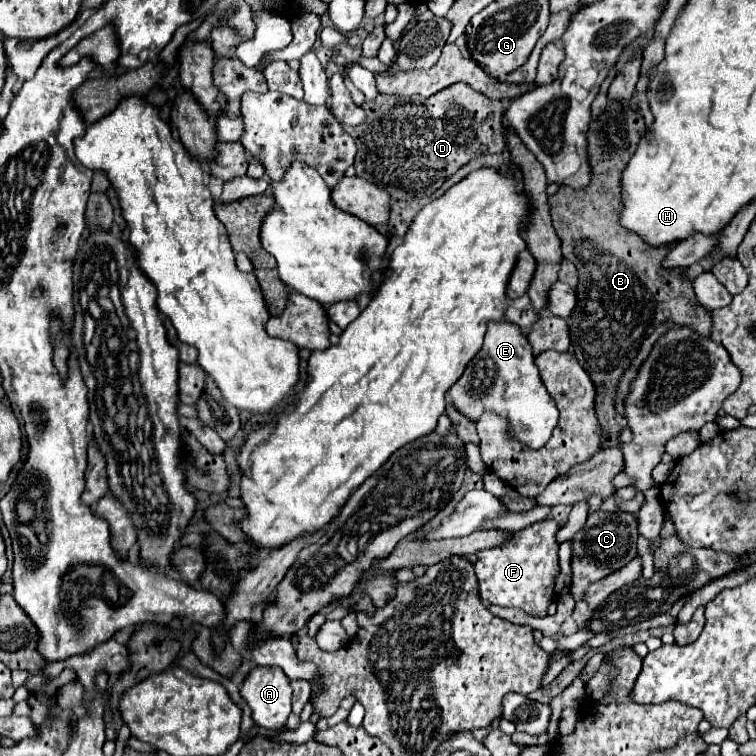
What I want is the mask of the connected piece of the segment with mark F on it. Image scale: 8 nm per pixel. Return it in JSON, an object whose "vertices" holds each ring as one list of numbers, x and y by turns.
{"vertices":[[546,519,518,531,516,537,506,541,502,547,480,551,480,559,474,563,480,581,480,597,490,601,492,605,514,607,532,617,546,617,550,603,556,601,554,587,556,577,560,575,556,541,558,529,560,527,554,519]]}

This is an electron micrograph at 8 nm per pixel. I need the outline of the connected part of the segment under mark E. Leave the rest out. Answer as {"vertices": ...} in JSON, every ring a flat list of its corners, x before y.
{"vertices":[[506,321,488,323,484,345,468,365,478,365,478,385,470,377,458,379,452,389,448,389,452,405,470,421,478,421,484,411,496,413,508,421,506,433,510,439,516,439,532,449,540,449,542,445,546,445,558,423,558,409,544,383,540,381,532,347,526,335,522,335,520,327]]}

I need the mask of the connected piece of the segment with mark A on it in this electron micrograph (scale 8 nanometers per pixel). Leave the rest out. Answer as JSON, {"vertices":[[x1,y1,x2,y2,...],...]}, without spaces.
{"vertices":[[254,667,242,681,240,695,250,705,258,727,278,729,286,725,292,689,282,669]]}

